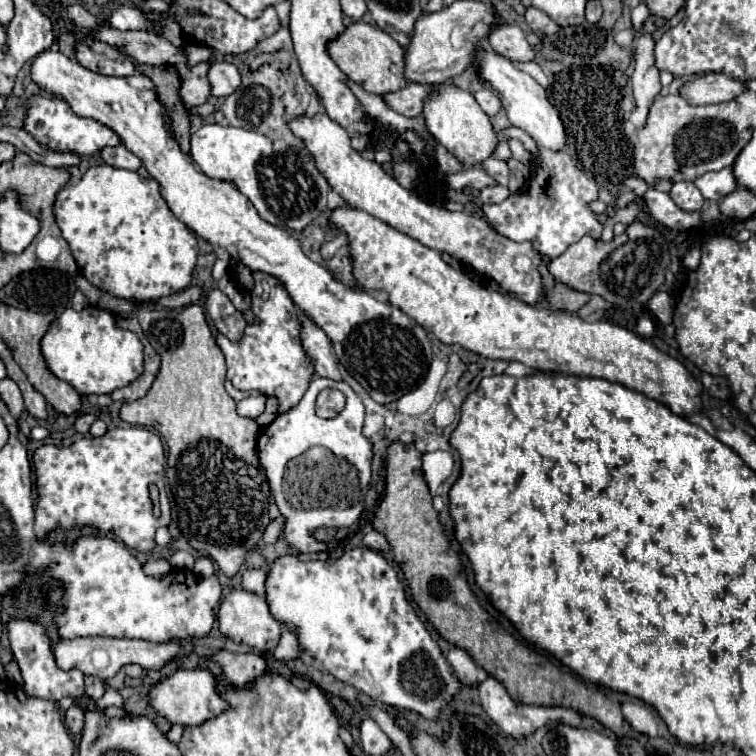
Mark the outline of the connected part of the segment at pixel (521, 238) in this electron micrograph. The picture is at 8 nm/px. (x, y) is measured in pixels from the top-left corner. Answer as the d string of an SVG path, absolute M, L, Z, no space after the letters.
M538 146L538 154L532 158L536 158L536 168L528 188L520 194L510 194L500 204L484 204L482 214L486 222L514 242L530 242L538 254L548 258L556 258L584 236L598 240L604 222L590 210L590 204L598 200L596 182L590 180L564 150L554 152Z

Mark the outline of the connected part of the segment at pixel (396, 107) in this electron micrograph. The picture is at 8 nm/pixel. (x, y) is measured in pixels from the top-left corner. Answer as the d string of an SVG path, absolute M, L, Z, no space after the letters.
M406 84L398 92L388 92L382 96L386 106L402 116L408 118L418 118L422 114L422 102L428 92L432 92L434 86L424 86L424 84Z

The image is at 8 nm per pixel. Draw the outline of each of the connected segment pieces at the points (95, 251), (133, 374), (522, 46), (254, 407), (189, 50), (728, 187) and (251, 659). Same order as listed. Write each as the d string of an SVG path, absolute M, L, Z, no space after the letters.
M112 166L90 168L76 184L64 186L54 202L56 224L68 242L80 274L100 290L112 296L154 304L162 296L170 296L186 288L192 280L192 270L198 256L198 244L194 232L180 222L164 198L154 178L142 178L130 170L118 170Z
M98 306L76 312L66 308L40 340L48 370L68 382L78 394L112 394L144 374L144 346L132 330L118 326L116 316Z
M496 18L486 40L494 52L502 54L504 58L508 58L512 62L534 60L534 50L526 42L524 32L516 24L506 22L504 18Z
M250 396L237 403L237 412L240 416L258 418L264 412L266 396Z
M184 46L184 56L188 60L188 66L196 66L198 62L204 62L204 60L210 60L212 58L212 50L206 48L206 46Z
M730 166L720 172L706 172L704 176L696 178L694 184L696 184L696 188L700 188L700 192L706 200L722 200L726 194L730 194L736 188Z
M218 650L214 662L224 670L224 676L234 684L246 684L256 674L268 670L266 658L260 652L250 654L234 654L226 650Z

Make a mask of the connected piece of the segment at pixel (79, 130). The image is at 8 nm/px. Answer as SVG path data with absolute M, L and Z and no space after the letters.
M42 94L30 96L28 108L24 114L24 122L22 122L22 130L28 132L30 136L34 136L36 142L44 144L46 148L50 148L54 152L74 152L80 156L98 154L102 146L120 144L120 138L110 128L102 126L100 122L96 122L92 118L82 118L82 116L74 114L72 108L68 106L68 102L60 96L42 96Z

